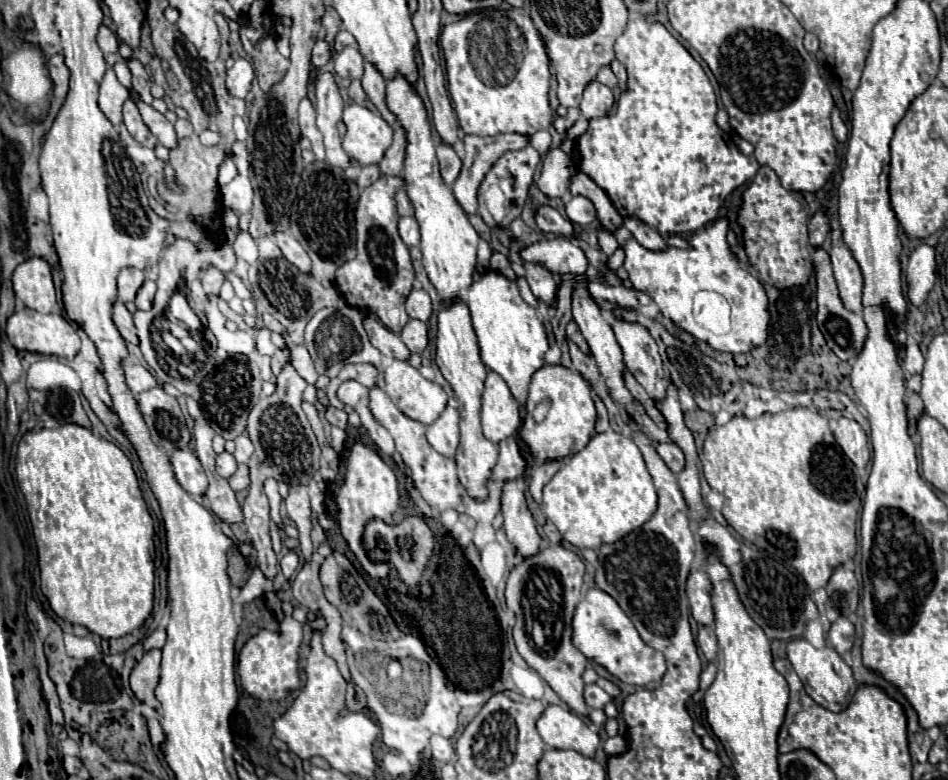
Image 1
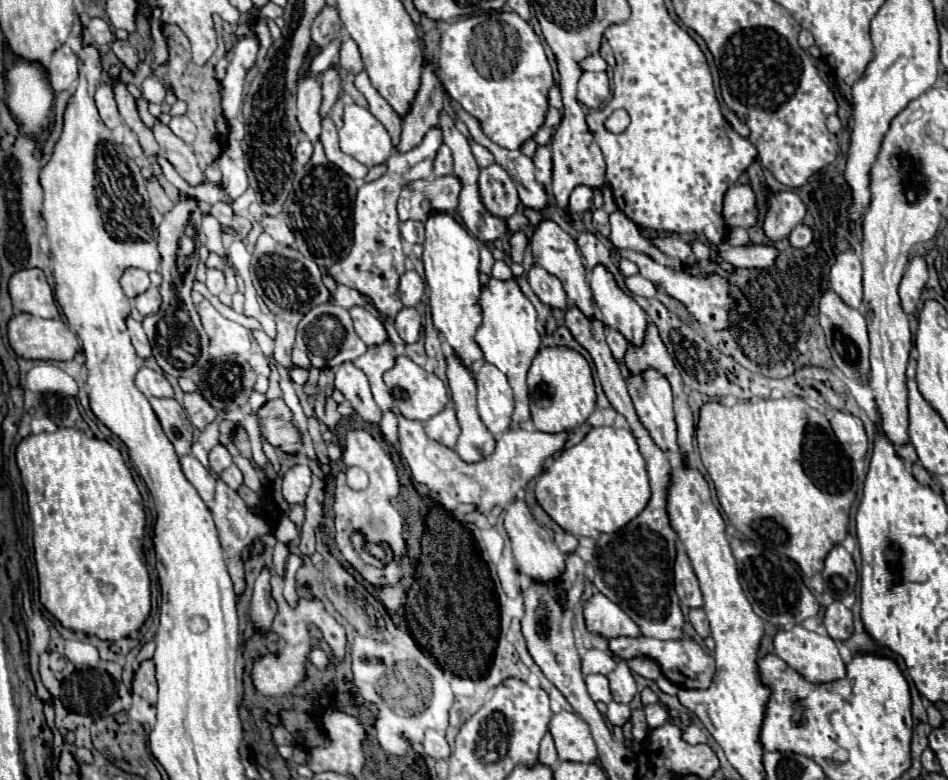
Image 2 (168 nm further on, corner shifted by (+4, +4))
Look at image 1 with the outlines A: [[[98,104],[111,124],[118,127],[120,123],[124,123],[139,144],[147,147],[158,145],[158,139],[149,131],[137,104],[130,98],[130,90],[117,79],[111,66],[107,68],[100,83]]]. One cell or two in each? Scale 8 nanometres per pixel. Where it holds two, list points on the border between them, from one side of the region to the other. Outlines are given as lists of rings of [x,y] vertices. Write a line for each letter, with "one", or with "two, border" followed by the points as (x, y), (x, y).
A: two, border (130, 98), (121, 107), (122, 122)

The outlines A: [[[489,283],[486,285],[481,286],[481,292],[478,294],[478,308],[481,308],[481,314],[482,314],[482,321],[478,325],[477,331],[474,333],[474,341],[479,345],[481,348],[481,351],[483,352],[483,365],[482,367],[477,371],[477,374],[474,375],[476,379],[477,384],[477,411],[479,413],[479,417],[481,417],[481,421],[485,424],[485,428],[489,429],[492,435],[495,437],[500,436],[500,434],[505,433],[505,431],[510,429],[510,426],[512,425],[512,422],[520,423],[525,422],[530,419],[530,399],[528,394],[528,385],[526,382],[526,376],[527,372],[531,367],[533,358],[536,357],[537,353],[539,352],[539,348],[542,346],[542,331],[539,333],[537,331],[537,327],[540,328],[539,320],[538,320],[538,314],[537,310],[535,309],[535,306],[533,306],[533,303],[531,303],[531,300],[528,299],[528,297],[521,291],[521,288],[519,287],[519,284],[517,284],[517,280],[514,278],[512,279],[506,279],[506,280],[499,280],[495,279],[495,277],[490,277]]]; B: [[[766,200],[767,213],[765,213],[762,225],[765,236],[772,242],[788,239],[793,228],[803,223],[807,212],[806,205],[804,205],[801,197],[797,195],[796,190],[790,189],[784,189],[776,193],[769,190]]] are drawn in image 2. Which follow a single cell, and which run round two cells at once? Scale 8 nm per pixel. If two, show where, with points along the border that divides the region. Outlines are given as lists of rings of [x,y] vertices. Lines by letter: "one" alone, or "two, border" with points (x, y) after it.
A: two, border (484, 362), (493, 364), (507, 379), (513, 398), (512, 421)
B: one

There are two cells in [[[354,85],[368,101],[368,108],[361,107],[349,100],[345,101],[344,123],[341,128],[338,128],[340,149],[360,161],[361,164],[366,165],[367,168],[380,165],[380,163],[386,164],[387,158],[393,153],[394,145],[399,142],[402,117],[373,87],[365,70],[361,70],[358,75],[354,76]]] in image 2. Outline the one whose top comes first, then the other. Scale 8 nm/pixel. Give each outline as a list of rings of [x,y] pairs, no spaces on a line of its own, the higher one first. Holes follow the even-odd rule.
[[[361,70],[358,75],[354,76],[354,85],[368,101],[368,111],[387,129],[392,143],[397,145],[401,136],[402,117],[373,87],[365,70]]]
[[[345,101],[343,121],[343,126],[338,128],[340,149],[367,168],[386,164],[393,153],[394,143],[387,129],[368,108]]]

